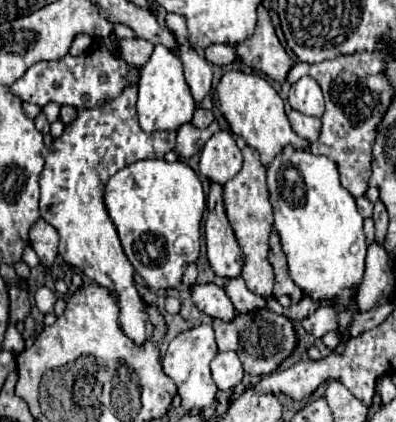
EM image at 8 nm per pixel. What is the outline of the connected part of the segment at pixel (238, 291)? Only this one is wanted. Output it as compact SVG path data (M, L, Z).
M241 277L229 279L227 285L225 285L225 293L233 301L233 305L235 305L235 309L237 309L239 315L245 315L245 313L251 313L251 311L267 307L265 297L259 297L259 295L251 293Z

